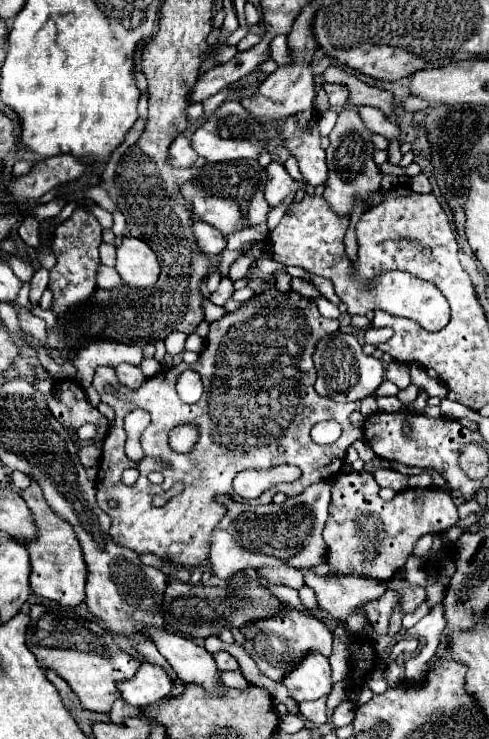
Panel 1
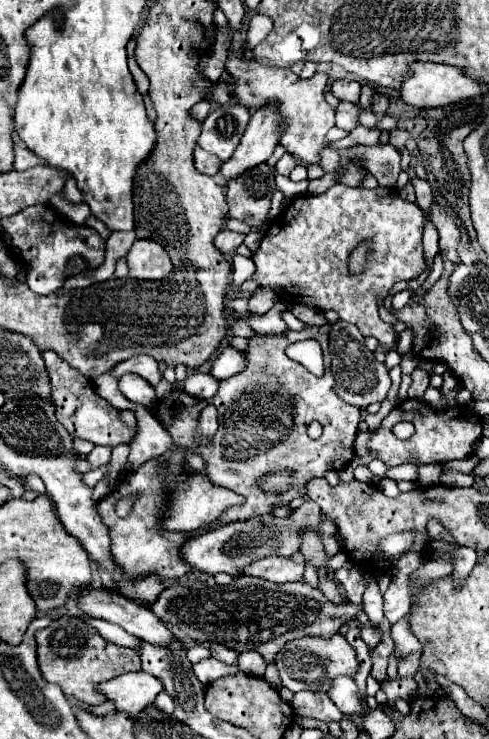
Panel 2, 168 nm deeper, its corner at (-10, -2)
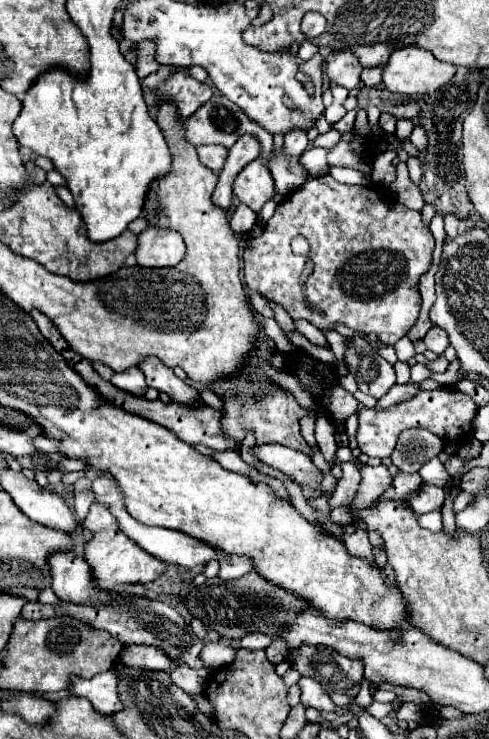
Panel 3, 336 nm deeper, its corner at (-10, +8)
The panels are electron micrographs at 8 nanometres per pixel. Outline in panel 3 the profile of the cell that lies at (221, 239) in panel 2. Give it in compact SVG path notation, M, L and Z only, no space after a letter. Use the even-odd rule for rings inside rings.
M240 204L240 206L234 210L232 218L230 218L230 228L232 228L232 232L234 232L236 236L240 236L240 234L250 232L250 230L254 228L256 218L258 218L258 216L256 216L248 206Z

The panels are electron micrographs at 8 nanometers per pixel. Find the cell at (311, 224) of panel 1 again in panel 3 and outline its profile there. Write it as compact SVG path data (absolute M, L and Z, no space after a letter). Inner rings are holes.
M326 174L320 178L308 178L298 190L294 190L294 194L288 194L266 222L262 236L248 242L242 254L244 282L264 298L282 304L292 318L304 318L318 328L334 328L336 322L342 322L356 332L376 334L382 344L394 346L406 336L418 318L420 296L414 290L414 284L418 284L420 276L430 268L432 250L434 238L422 224L420 212L402 206L386 186L348 186ZM298 234L306 236L310 242L308 256L298 256L290 248L290 240ZM308 262L314 264L314 270L306 282L302 282L302 272Z

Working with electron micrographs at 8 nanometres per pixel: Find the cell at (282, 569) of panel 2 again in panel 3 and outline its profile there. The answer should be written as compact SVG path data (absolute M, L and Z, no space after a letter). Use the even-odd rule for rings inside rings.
M226 556L220 560L220 578L222 580L234 580L240 578L244 574L248 574L250 570L254 570L254 564L250 562L250 558L242 558L242 556Z

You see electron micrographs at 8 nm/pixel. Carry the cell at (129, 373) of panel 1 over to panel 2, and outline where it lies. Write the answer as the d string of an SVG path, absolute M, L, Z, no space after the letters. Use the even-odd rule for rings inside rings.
M126 374L126 376L120 378L120 392L130 402L136 402L136 404L142 404L142 406L148 406L150 402L156 400L154 388L146 380L142 380L140 376L134 376L134 374Z

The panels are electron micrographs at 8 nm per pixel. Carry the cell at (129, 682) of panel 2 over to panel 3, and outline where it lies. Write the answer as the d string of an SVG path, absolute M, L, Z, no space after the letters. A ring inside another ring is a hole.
M116 670L100 672L90 680L74 676L70 692L74 696L88 698L98 712L114 714L114 712L120 712L120 708L122 708L122 702L118 698L118 682L120 680L122 680L122 674L118 674Z

